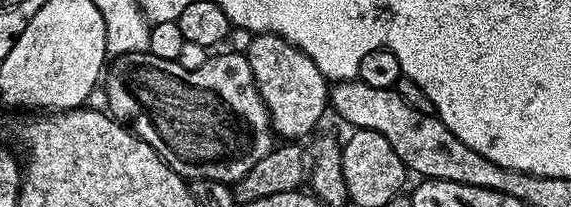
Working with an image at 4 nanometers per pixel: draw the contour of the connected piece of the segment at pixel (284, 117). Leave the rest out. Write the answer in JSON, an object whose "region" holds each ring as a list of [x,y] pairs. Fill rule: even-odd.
{"region":[[[252,34],[246,53],[258,92],[268,109],[272,129],[284,140],[304,140],[330,106],[330,82],[294,44],[277,34]]]}

